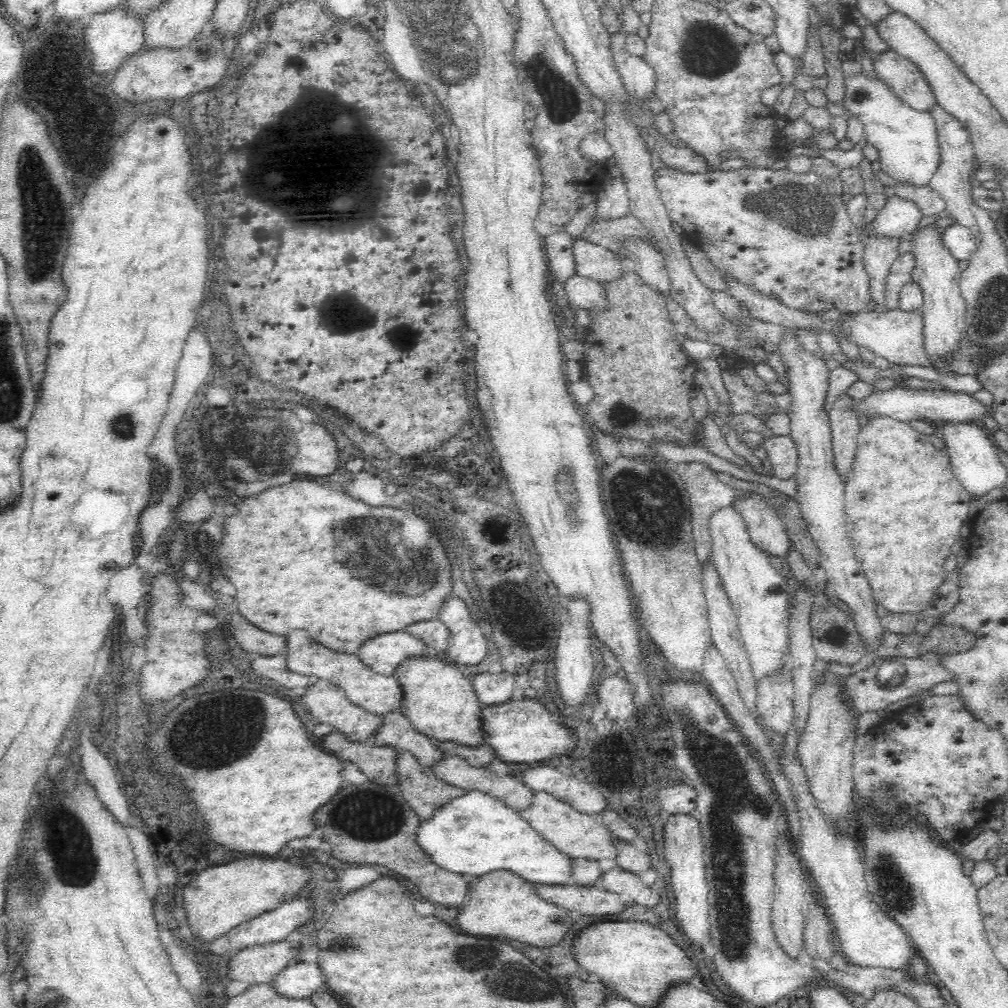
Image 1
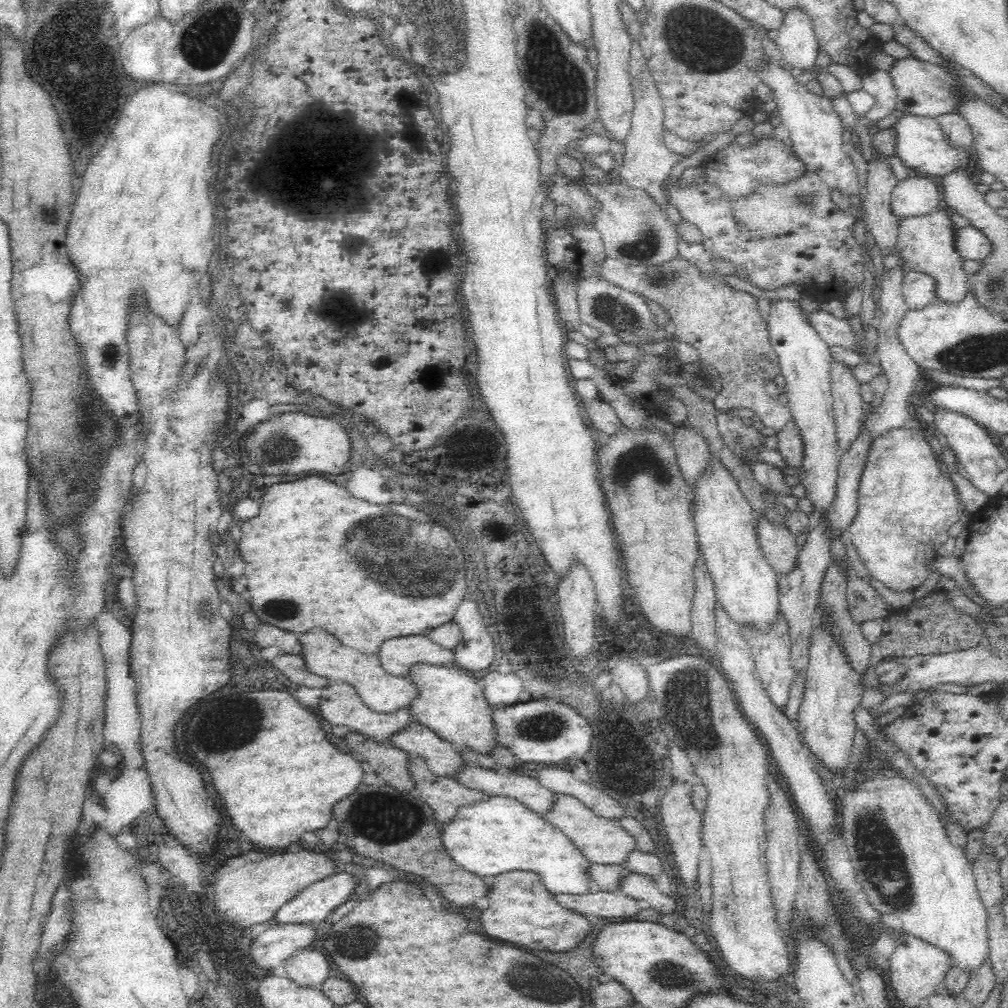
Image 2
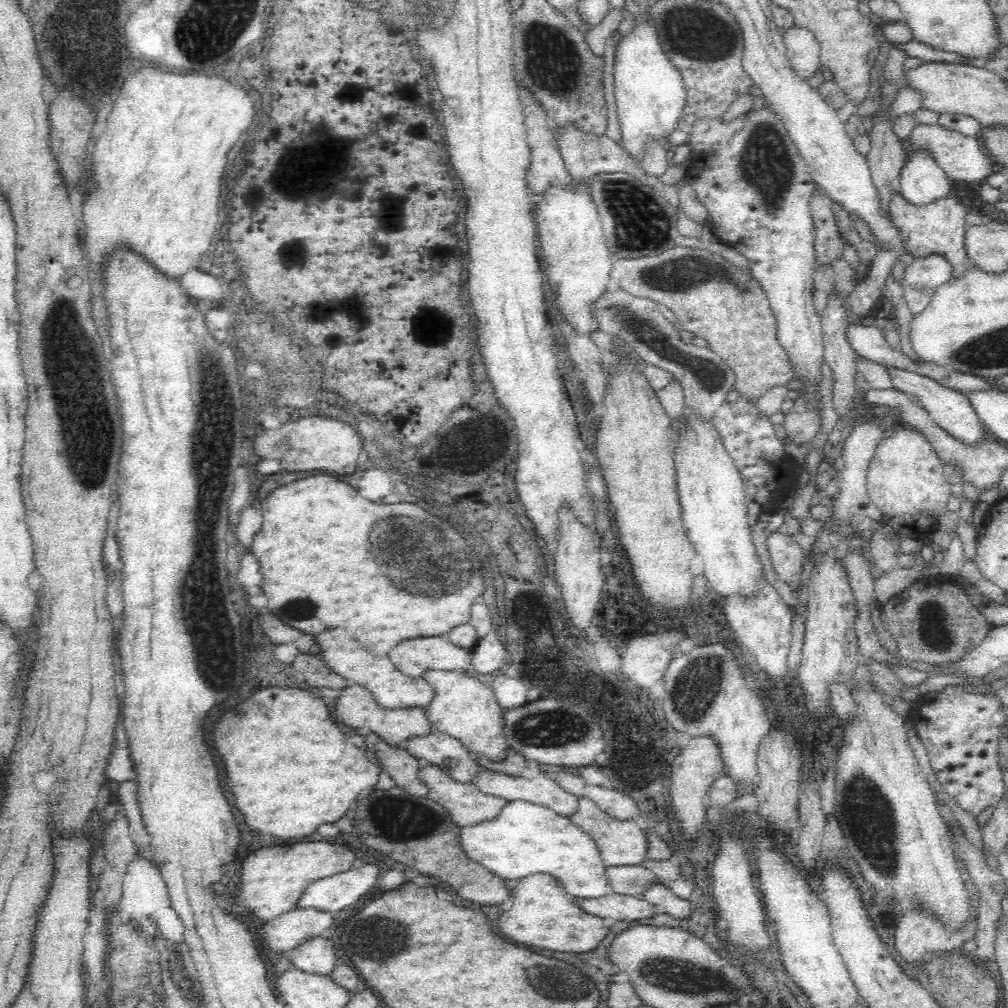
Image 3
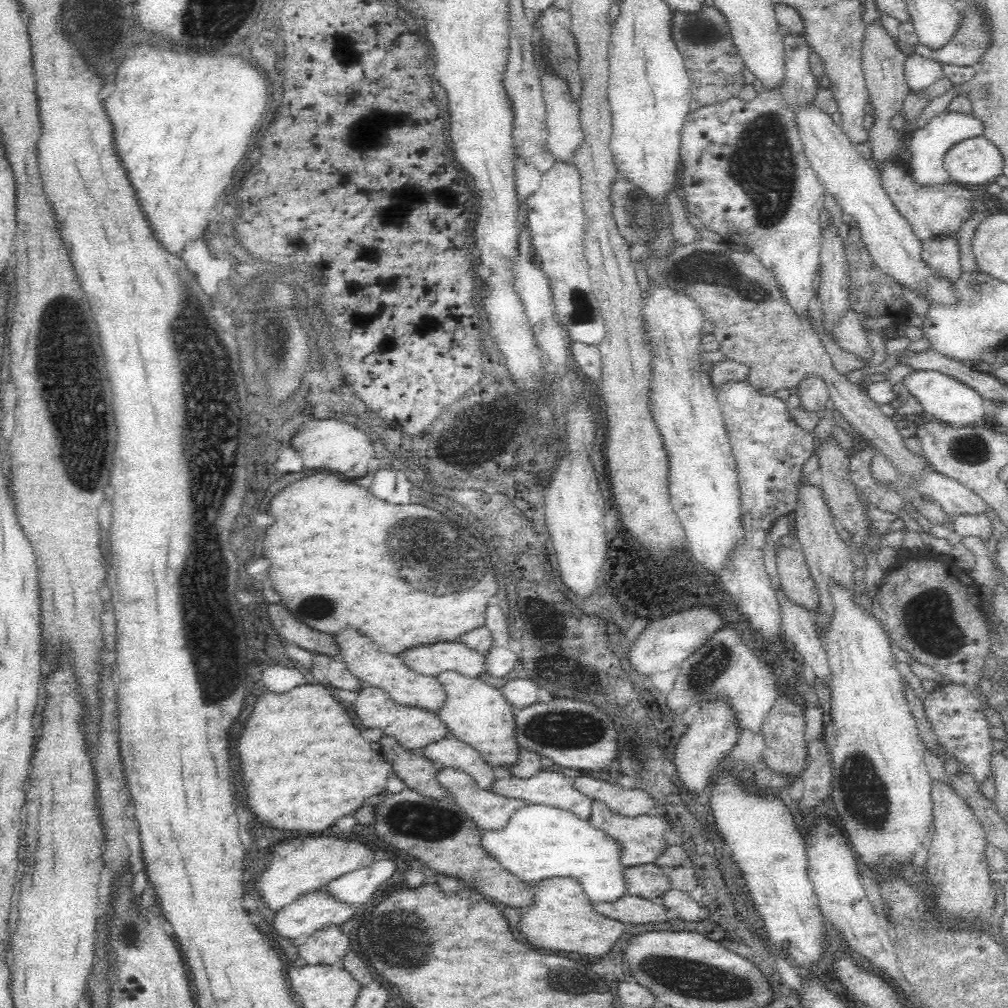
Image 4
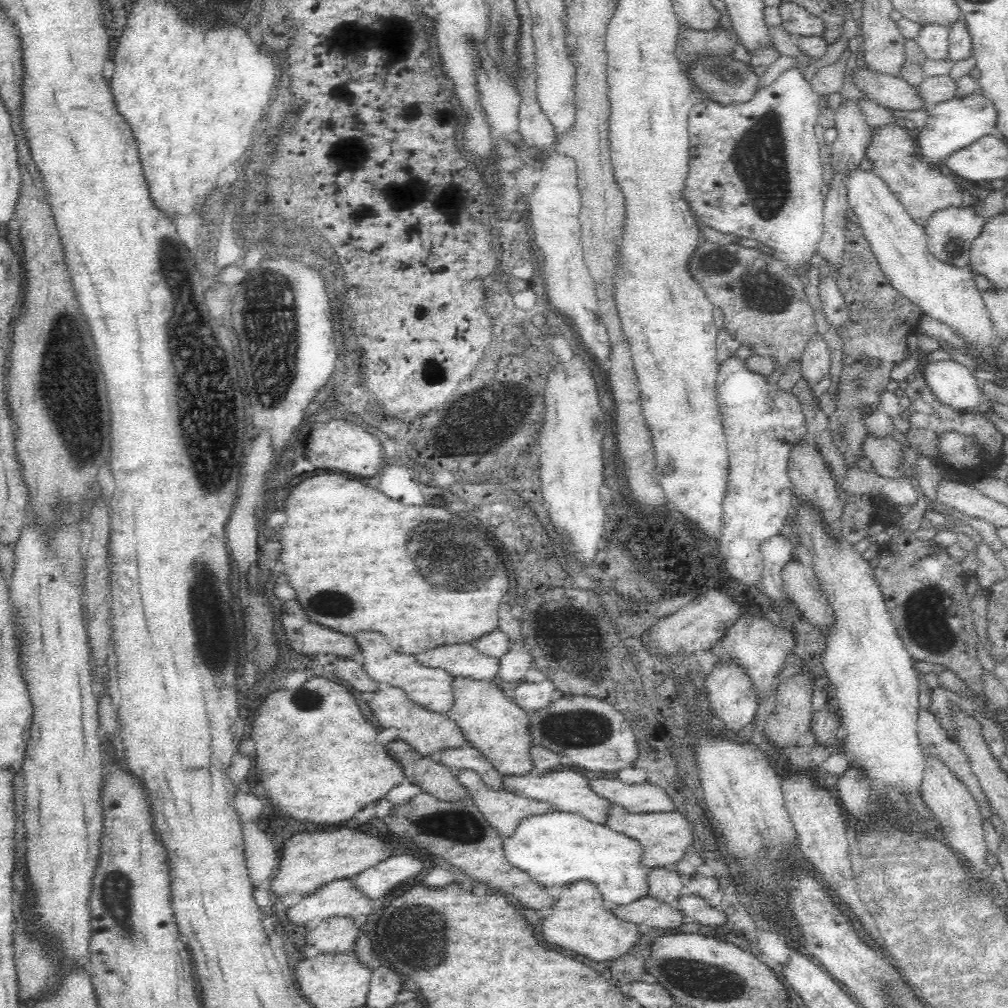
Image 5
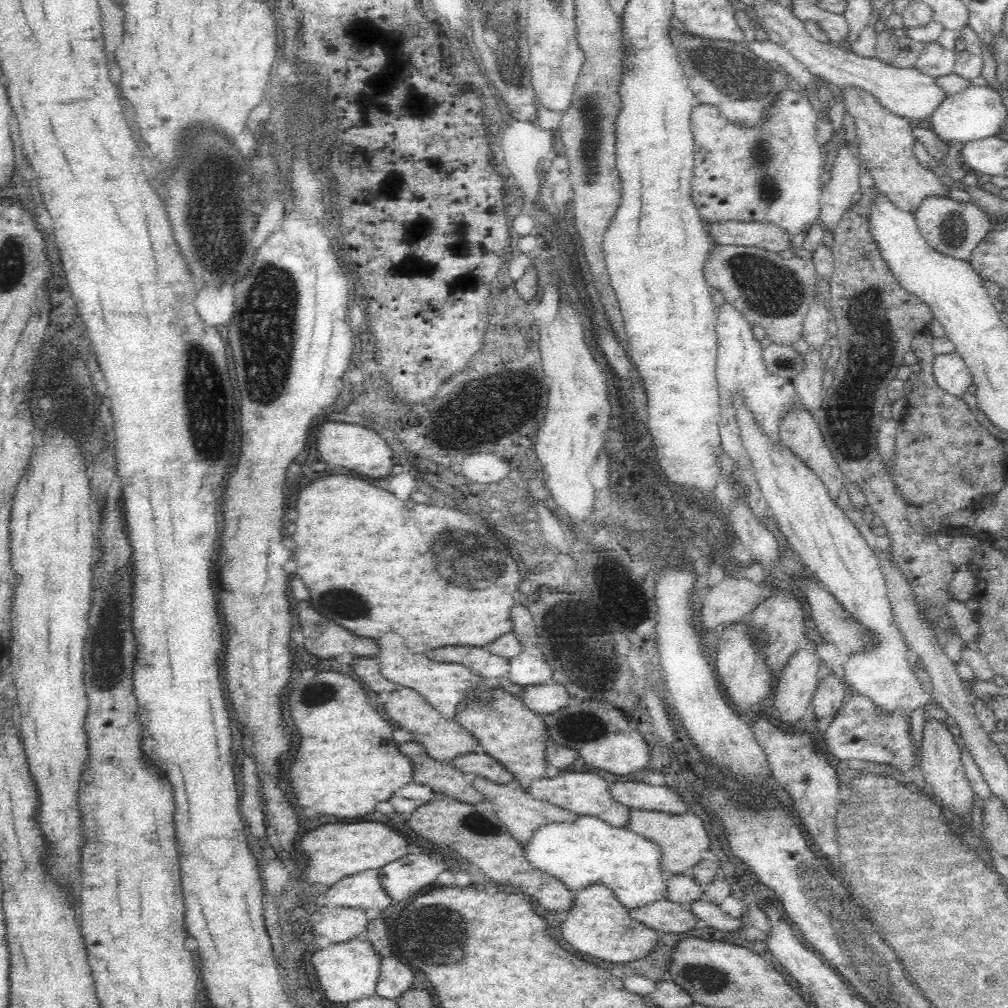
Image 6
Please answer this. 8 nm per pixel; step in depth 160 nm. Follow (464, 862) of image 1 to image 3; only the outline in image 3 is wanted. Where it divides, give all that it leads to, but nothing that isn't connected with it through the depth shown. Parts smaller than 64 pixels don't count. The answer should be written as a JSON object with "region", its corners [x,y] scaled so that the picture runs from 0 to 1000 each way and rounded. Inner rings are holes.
{"region":[[[504,795],[493,813],[457,820],[458,841],[486,864],[504,875],[526,867],[543,867],[556,871],[562,885],[568,890],[592,892],[606,885],[593,834],[565,811],[557,810],[541,800],[522,795]]]}

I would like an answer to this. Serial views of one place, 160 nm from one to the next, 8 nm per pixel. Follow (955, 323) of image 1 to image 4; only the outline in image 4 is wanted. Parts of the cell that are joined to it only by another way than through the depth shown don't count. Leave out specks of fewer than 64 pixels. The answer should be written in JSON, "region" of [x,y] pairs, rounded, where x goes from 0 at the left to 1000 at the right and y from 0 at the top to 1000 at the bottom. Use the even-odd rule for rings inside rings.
{"region":[[[899,153],[883,155],[870,163],[872,178],[875,186],[889,203],[891,210],[895,211],[907,227],[907,232],[917,240],[920,236],[931,231],[945,231],[952,228],[956,219],[965,209],[965,192],[950,182],[941,181],[929,184],[915,184],[903,172],[899,160]]]}

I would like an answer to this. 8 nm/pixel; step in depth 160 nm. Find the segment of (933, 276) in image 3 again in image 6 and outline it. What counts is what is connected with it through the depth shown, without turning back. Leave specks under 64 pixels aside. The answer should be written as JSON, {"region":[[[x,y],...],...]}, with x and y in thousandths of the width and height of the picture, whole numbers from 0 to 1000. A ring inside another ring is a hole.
{"region":[[[919,194],[906,210],[912,231],[929,249],[938,254],[960,258],[964,249],[976,235],[986,226],[979,213],[964,200],[947,200],[942,195]]]}

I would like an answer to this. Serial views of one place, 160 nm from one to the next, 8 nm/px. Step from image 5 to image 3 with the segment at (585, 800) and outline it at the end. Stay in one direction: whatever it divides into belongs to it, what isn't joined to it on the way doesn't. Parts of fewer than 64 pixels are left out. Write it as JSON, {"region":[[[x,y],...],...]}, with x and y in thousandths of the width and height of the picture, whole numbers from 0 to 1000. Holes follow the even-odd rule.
{"region":[[[477,763],[474,772],[470,774],[469,778],[480,788],[502,792],[503,795],[516,794],[534,798],[550,804],[550,806],[557,808],[557,810],[567,811],[573,806],[573,794],[575,791],[559,783],[554,778],[554,775],[542,766],[535,766],[532,771],[525,773]]]}

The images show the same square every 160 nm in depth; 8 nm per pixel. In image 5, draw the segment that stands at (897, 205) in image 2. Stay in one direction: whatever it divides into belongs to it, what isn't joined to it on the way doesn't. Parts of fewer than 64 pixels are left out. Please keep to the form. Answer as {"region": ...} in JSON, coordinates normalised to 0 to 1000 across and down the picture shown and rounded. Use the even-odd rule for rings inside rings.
{"region":[[[971,89],[956,95],[930,101],[921,107],[921,118],[914,131],[908,132],[909,141],[915,151],[914,158],[929,167],[936,167],[937,159],[941,153],[958,147],[961,143],[972,139],[975,135],[992,135],[990,124],[990,109],[981,95]]]}

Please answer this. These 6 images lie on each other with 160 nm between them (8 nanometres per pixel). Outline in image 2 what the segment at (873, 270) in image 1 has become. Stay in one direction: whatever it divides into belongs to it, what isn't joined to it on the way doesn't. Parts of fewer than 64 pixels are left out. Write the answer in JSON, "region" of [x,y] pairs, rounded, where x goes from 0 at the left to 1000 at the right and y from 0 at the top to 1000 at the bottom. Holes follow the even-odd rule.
{"region":[[[873,152],[861,159],[859,173],[859,195],[857,206],[861,213],[860,226],[867,242],[876,254],[876,248],[890,241],[891,213],[885,207],[887,187],[891,184],[881,154]]]}

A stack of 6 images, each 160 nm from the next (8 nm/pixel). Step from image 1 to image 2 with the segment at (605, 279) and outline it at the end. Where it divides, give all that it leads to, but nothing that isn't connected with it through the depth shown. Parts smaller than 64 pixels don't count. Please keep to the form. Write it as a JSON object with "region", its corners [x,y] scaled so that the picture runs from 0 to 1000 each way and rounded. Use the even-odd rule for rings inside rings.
{"region":[[[675,252],[662,258],[659,262],[651,261],[649,263],[625,262],[603,256],[599,260],[599,264],[595,266],[595,271],[597,271],[597,276],[607,282],[630,290],[644,300],[649,300],[657,305],[663,310],[665,317],[669,320],[670,329],[667,334],[675,337],[675,339],[688,342],[693,347],[694,355],[712,365],[714,372],[716,372],[718,387],[707,399],[710,406],[744,405],[750,409],[750,414],[756,423],[768,427],[770,431],[783,417],[788,416],[782,403],[776,403],[772,396],[766,397],[760,389],[760,381],[766,379],[770,373],[774,373],[776,366],[774,366],[772,359],[772,350],[765,343],[762,324],[760,324],[760,319],[754,312],[752,296],[748,292],[728,286],[710,266],[705,269],[696,266]]]}

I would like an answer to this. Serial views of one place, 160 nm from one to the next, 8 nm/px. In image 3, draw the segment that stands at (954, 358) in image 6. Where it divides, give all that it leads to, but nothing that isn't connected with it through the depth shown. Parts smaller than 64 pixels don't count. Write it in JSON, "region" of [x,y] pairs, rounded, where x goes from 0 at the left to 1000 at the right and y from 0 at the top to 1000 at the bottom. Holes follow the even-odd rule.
{"region":[[[882,365],[885,372],[886,385],[897,389],[901,393],[909,396],[921,409],[933,424],[940,428],[942,432],[950,434],[960,439],[968,438],[972,434],[978,432],[975,419],[970,414],[966,402],[962,399],[962,394],[950,386],[940,385],[934,379],[922,373],[891,365]]]}

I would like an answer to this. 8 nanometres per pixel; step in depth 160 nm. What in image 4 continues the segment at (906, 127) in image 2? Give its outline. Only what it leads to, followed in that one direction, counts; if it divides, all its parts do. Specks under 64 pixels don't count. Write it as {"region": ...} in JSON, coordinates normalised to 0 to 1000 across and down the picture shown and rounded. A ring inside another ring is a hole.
{"region":[[[978,134],[954,139],[937,159],[943,181],[953,184],[976,184],[995,173],[996,154]]]}

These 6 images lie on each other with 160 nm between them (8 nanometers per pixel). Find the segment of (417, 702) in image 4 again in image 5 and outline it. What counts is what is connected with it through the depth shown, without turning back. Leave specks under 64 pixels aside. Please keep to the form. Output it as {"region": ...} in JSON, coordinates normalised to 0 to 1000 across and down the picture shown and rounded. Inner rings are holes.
{"region":[[[355,627],[353,636],[357,640],[356,653],[362,659],[362,665],[370,674],[398,683],[407,693],[425,704],[442,709],[448,704],[450,689],[448,679],[450,671],[440,663],[423,663],[412,650],[404,650],[390,643],[387,635],[375,627]]]}

